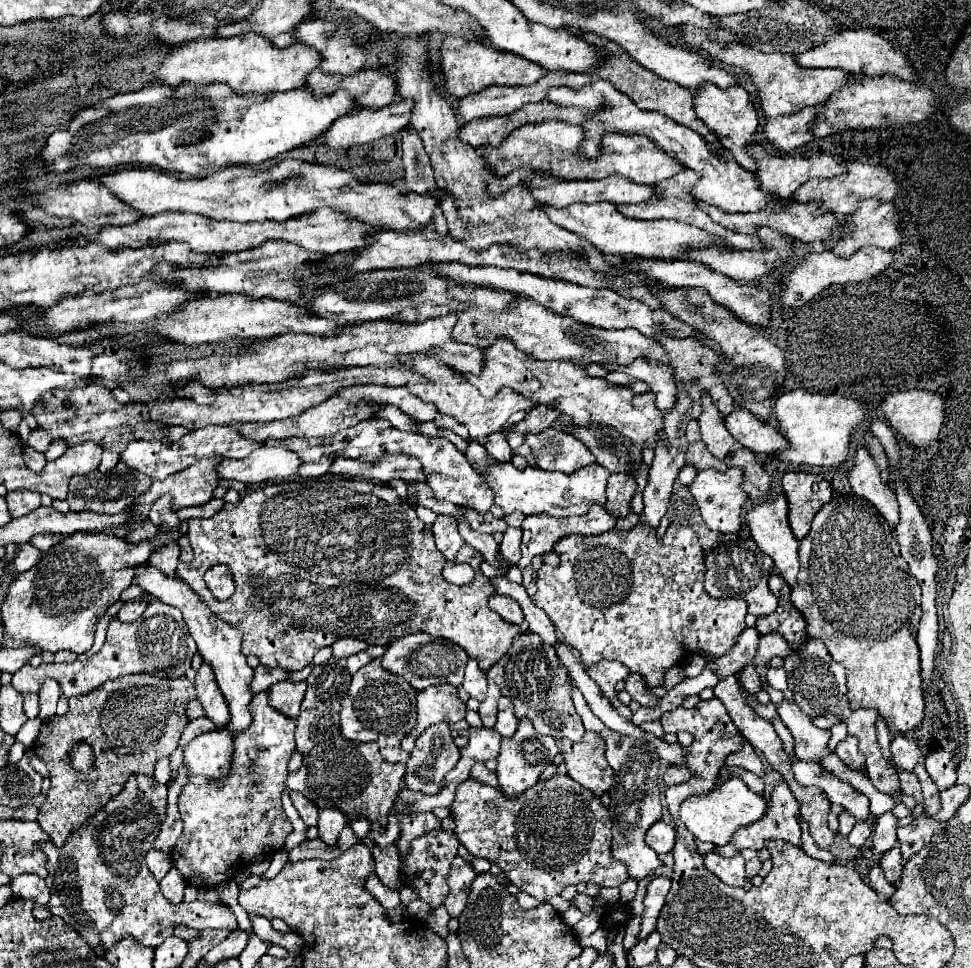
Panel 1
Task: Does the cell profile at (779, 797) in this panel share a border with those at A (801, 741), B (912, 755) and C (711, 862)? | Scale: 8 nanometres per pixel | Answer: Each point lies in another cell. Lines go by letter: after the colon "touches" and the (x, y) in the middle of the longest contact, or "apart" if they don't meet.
A: apart
B: apart
C: touches (725, 857)

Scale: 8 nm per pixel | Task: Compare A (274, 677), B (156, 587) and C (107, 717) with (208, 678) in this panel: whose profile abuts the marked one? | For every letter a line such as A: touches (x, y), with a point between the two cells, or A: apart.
A: apart
B: touches (219, 691)
C: touches (195, 690)

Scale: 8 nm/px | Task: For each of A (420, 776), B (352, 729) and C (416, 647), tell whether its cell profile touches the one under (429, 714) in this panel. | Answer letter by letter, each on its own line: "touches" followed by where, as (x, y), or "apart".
A: touches (426, 728)
B: touches (413, 728)
C: touches (438, 684)

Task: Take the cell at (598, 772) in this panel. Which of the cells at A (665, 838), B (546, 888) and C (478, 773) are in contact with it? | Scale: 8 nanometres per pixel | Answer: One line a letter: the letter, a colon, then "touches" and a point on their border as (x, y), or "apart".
A: apart
B: touches (582, 785)
C: apart

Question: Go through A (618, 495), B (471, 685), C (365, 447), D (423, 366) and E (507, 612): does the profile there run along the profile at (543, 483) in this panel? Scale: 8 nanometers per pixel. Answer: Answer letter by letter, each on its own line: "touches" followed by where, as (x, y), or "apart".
A: touches (605, 490)
B: apart
C: touches (487, 484)
D: touches (479, 442)
E: apart

